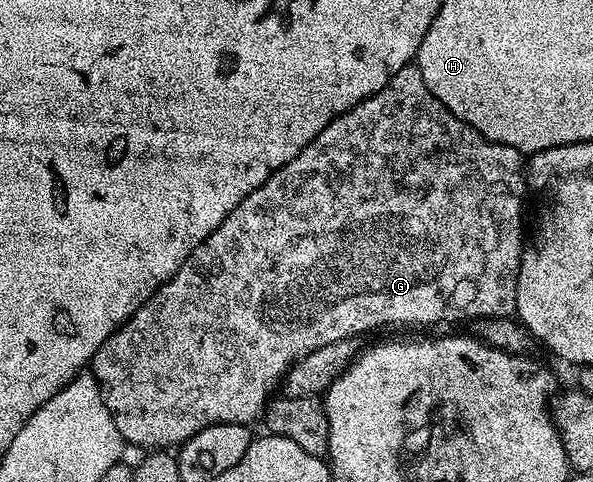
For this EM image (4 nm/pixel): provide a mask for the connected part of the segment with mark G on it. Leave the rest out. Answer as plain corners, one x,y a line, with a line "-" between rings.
416,65
399,69
399,73
395,73
395,77
391,77
388,87
384,87
379,93
367,97
350,111
343,112
338,119
332,119
329,126
324,127
290,163
283,165
269,180
263,185
259,185
259,189
255,193
243,197
243,201
239,201
239,205
235,205
235,209
219,225
219,229
215,229
211,233
211,237
207,237
197,246
195,253
191,253
191,257
187,257
187,261
183,261
181,268
122,327
118,327
116,333
107,337
107,341
103,341
103,345
97,350
93,358
91,373
97,378
98,385
101,386
101,395
104,397
107,409
115,421
115,429
119,429
121,438
125,440
126,444
133,446
134,443
137,447
145,447
143,449
173,449
186,443
195,433
199,433
211,425
219,425
220,423
253,425
256,419
258,422
264,416
265,408
270,402
271,396
278,390
281,380
289,372
289,366
296,359
307,357
307,353
315,353
315,349
320,349
322,345
331,345
331,341
361,337
364,331
373,331
380,323
461,323
464,319
476,321
488,318
510,318
517,309
515,289
519,277
521,252
527,239
526,232
525,235
521,232
521,214
525,211
525,191
527,192
527,163
522,152
517,151
511,145
492,143
489,139
484,139
471,125
467,125
462,119
455,117
455,113
448,111
433,96
431,89
427,89
427,81
423,81
423,73
419,73

